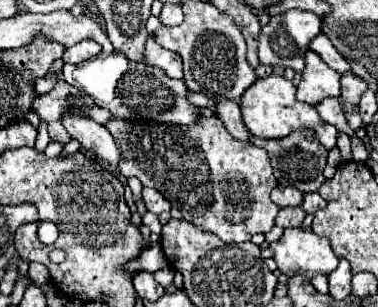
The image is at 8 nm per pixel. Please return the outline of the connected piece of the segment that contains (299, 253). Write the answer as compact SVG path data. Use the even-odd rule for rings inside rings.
M286 228L284 236L270 244L270 250L282 274L302 274L308 276L308 280L316 274L330 274L340 260L326 238L300 228Z

